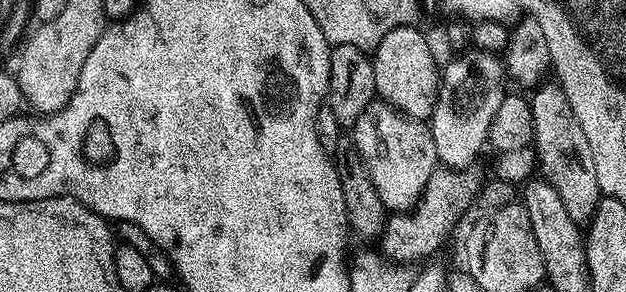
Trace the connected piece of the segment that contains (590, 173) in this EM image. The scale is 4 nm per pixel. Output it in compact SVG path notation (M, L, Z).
M543 83L529 94L531 123L533 125L532 148L536 154L536 165L541 176L560 195L568 215L579 223L589 222L594 216L602 189L596 183L596 163L592 159L592 147L584 135L584 127L576 119L568 103L568 95L557 83Z

